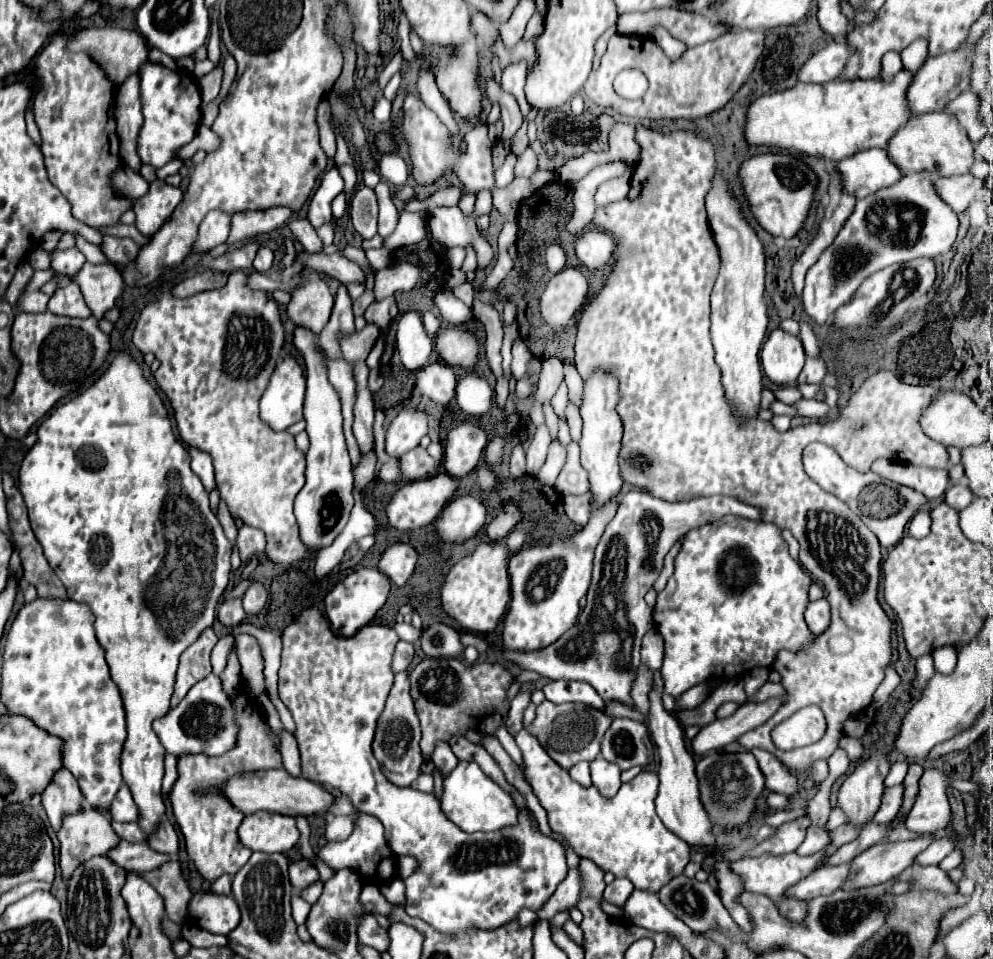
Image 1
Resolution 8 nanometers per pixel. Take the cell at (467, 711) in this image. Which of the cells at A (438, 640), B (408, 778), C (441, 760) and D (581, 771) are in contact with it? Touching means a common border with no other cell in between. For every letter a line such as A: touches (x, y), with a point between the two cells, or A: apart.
A: touches (443, 658)
B: touches (417, 717)
C: touches (435, 744)
D: apart

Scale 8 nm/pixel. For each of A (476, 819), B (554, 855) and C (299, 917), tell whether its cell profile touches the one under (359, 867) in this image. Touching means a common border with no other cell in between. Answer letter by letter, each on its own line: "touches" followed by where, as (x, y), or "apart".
A: apart
B: touches (384, 830)
C: apart

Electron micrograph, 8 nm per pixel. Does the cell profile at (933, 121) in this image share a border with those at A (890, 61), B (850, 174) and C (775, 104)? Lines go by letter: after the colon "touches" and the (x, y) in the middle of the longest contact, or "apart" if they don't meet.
A: apart
B: touches (892, 162)
C: touches (896, 131)

